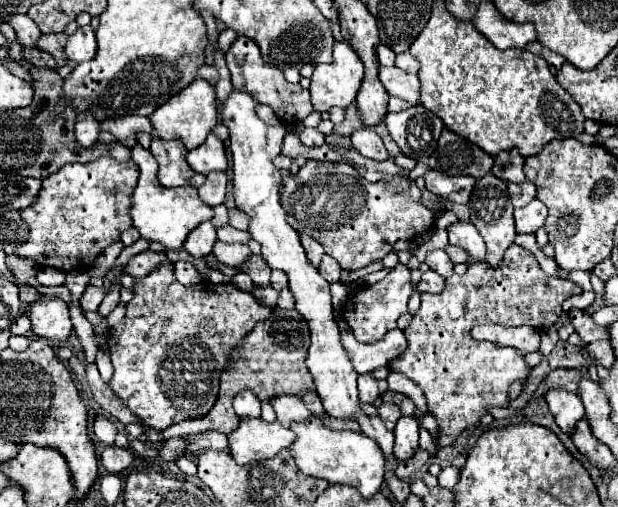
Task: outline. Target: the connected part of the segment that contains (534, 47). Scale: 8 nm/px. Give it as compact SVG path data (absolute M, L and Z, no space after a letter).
M530 43L530 45L528 45L528 49L530 49L530 51L534 51L536 55L540 55L542 59L546 59L546 63L550 65L550 71L552 71L552 73L558 73L558 71L560 71L560 67L562 67L562 63L566 61L562 55L554 53L554 51L546 49L546 47L542 47L540 43Z

